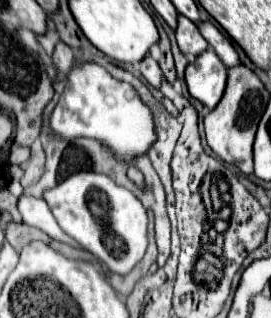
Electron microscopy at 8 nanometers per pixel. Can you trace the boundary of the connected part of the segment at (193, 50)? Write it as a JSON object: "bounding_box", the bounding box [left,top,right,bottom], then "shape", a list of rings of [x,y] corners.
{"bounding_box":[176,16,208,60],"shape":[[[180,16],[178,18],[178,28],[176,28],[176,40],[178,46],[182,50],[184,56],[188,56],[190,60],[198,58],[198,54],[208,50],[208,42],[204,40],[204,36],[200,36],[198,26],[192,24],[188,18]]]}

